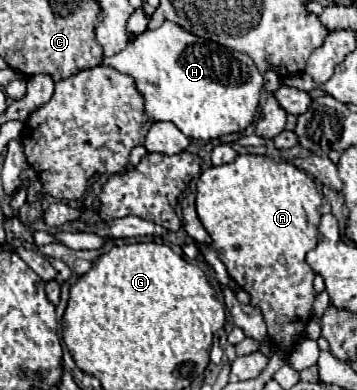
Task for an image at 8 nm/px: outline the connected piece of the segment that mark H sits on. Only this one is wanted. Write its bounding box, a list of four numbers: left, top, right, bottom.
[101,22,263,140]

